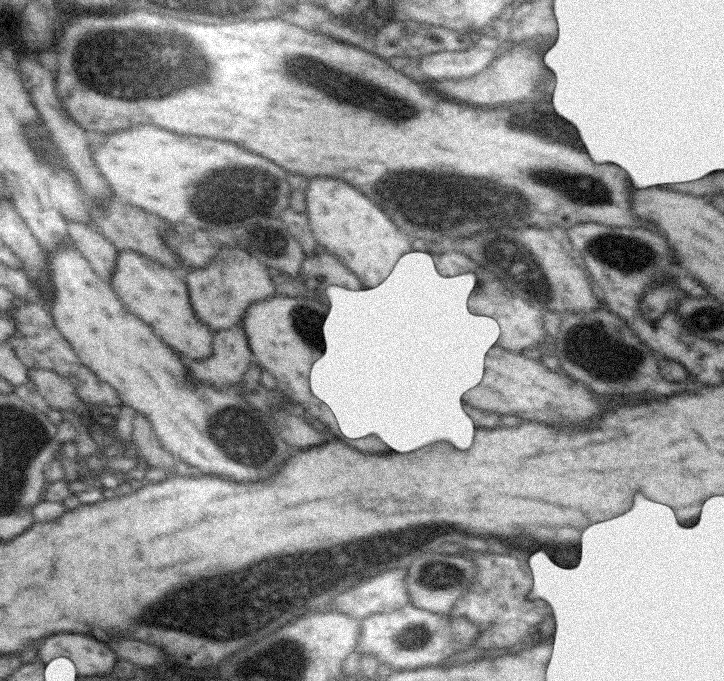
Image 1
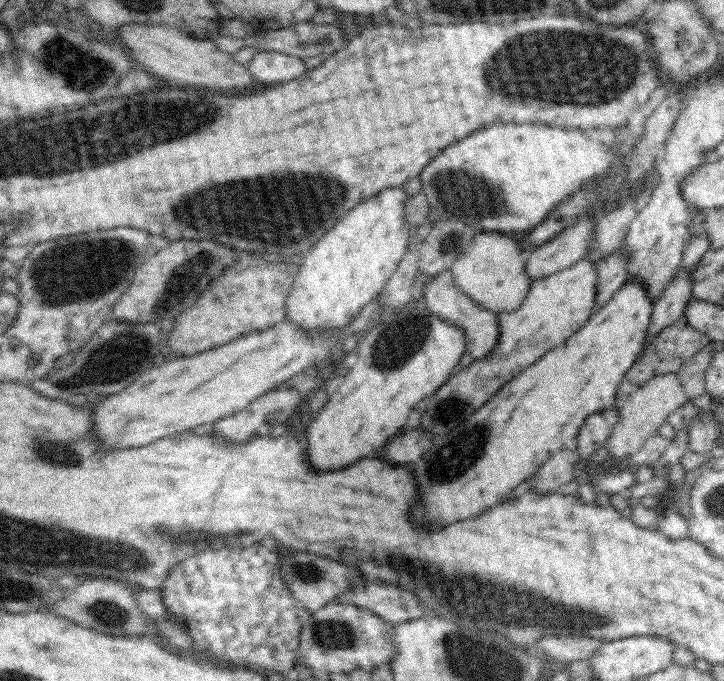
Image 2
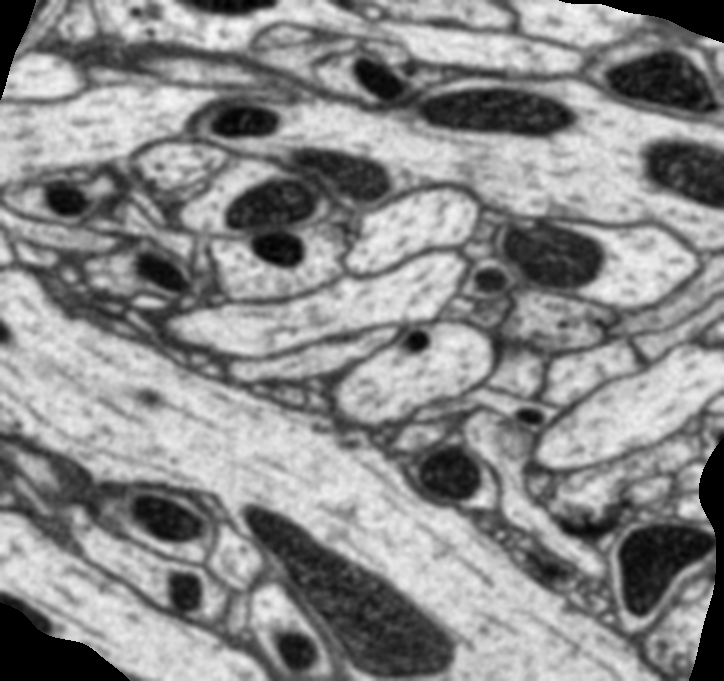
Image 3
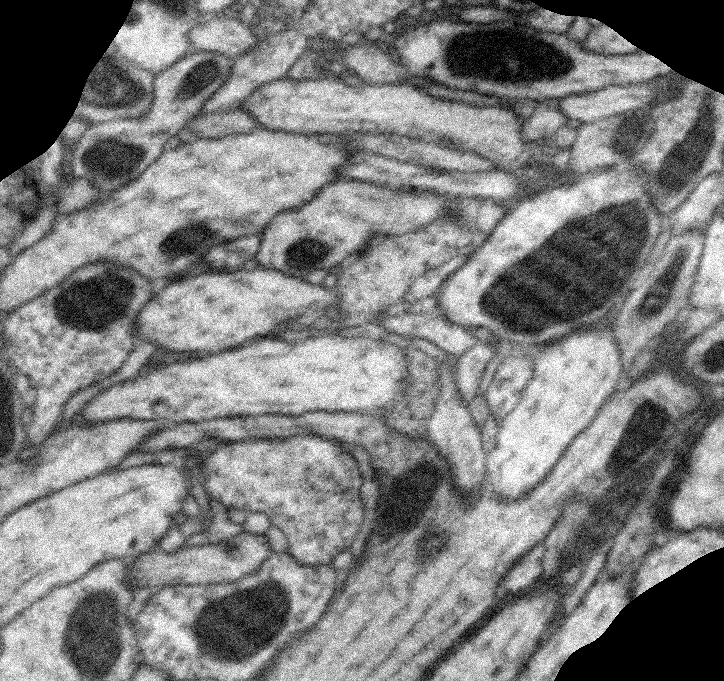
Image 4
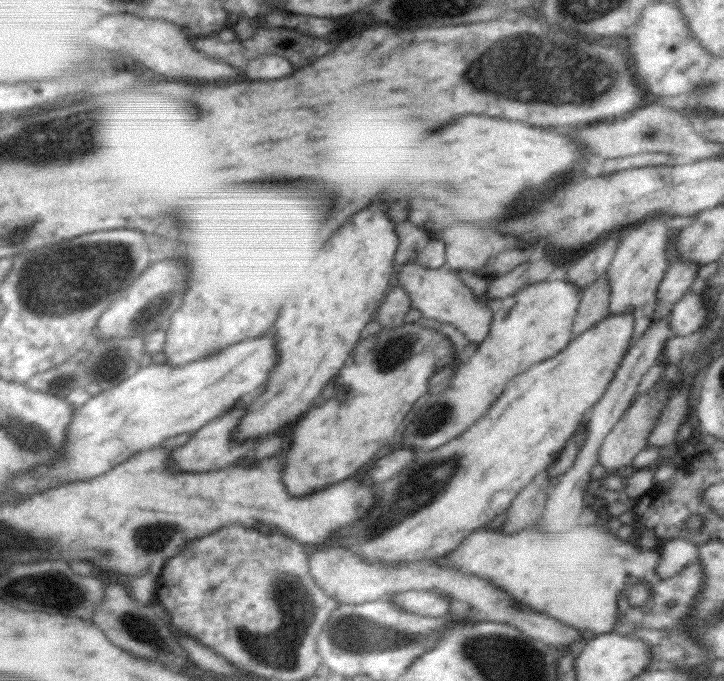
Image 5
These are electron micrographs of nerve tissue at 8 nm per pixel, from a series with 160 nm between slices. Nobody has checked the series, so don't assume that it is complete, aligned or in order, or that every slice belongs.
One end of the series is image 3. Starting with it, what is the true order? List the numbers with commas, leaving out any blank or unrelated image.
3, 1, 2, 5, 4

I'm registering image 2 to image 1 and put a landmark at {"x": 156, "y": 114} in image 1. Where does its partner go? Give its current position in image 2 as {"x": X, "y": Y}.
{"x": 567, "y": 114}

